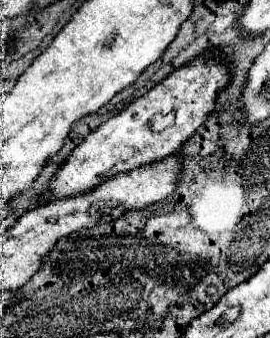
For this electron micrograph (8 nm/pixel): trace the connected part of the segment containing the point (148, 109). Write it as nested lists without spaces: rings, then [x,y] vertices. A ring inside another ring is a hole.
[[[208,54],[172,72],[168,78],[158,82],[148,94],[130,102],[114,118],[106,120],[94,132],[90,132],[70,152],[66,162],[52,176],[52,180],[48,182],[48,190],[44,190],[44,194],[40,196],[42,202],[48,204],[64,198],[82,196],[118,174],[130,172],[144,164],[158,162],[164,156],[176,152],[182,146],[182,142],[186,142],[192,136],[192,132],[214,110],[216,94],[226,86],[228,78],[230,78],[228,68],[218,58],[212,58]],[[170,112],[176,112],[176,122],[162,132],[152,132],[150,128],[152,118],[156,114],[170,114]]]

